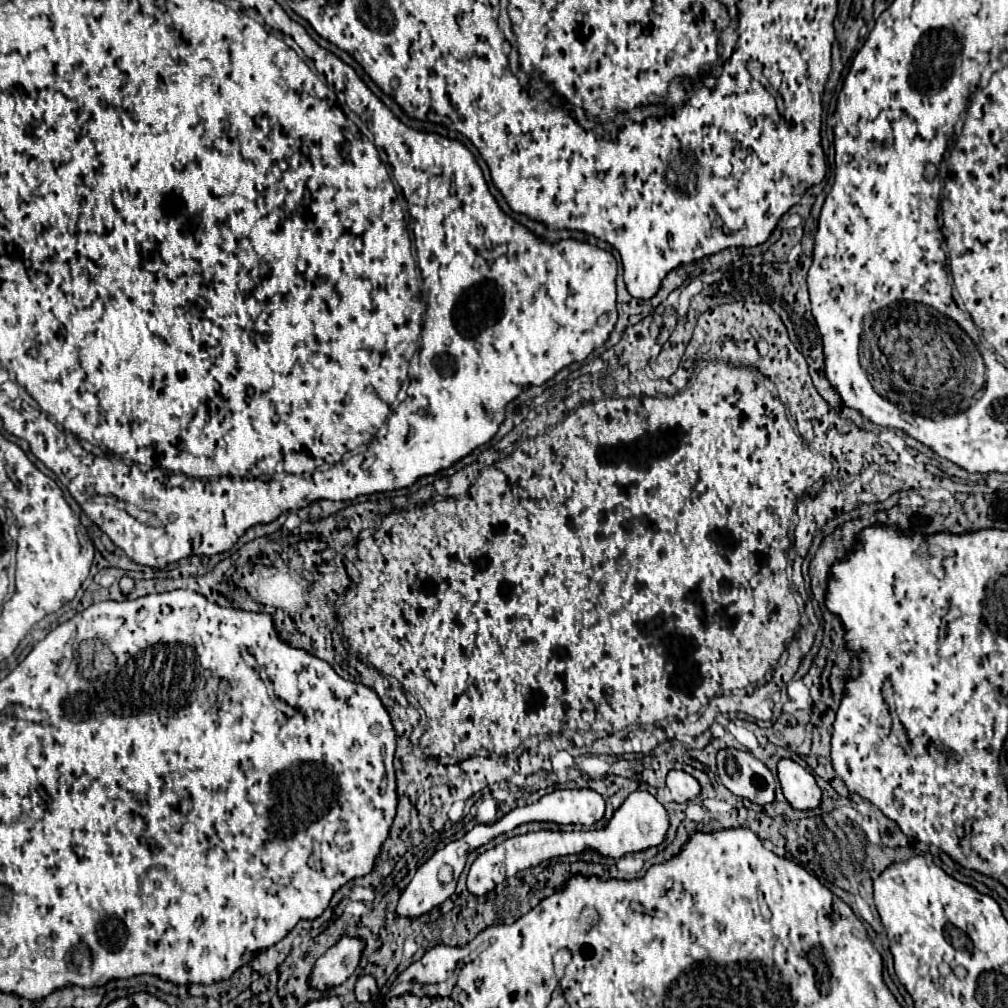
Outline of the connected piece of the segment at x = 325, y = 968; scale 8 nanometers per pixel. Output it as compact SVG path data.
M341 938L333 948L327 950L325 956L321 956L315 962L309 986L325 992L329 988L335 988L343 984L357 968L361 958L363 942L357 938Z

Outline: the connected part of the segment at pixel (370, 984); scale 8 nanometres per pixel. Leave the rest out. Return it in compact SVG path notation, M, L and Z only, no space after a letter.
M359 976L357 984L355 984L355 996L359 1002L369 1002L371 996L375 996L377 990L377 982L373 976Z

